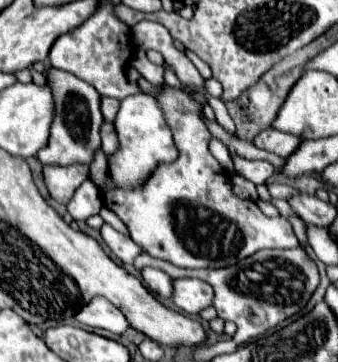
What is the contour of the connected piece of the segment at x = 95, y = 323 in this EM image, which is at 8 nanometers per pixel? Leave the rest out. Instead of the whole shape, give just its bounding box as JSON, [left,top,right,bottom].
[76,297,128,333]

